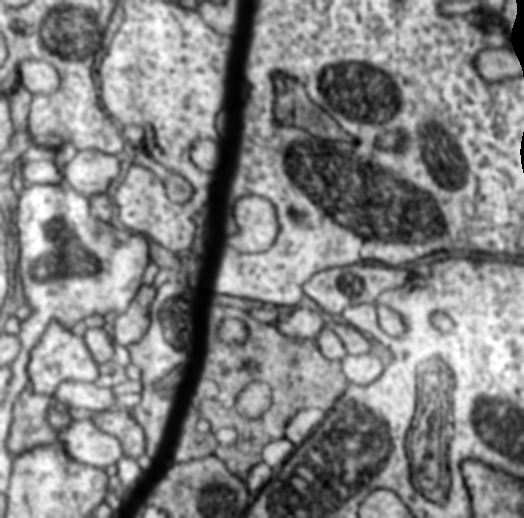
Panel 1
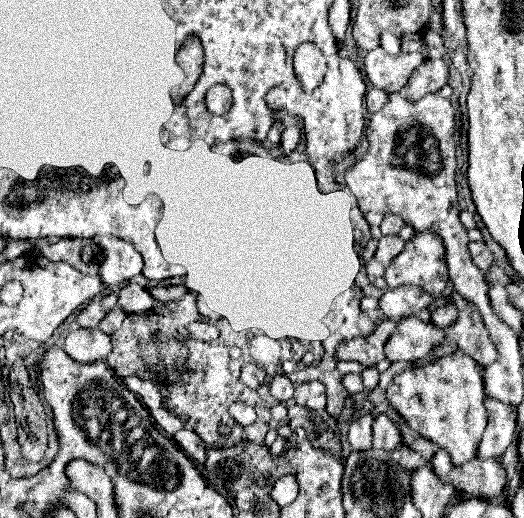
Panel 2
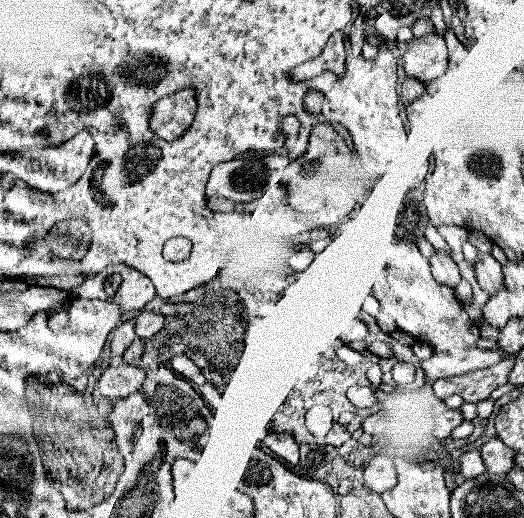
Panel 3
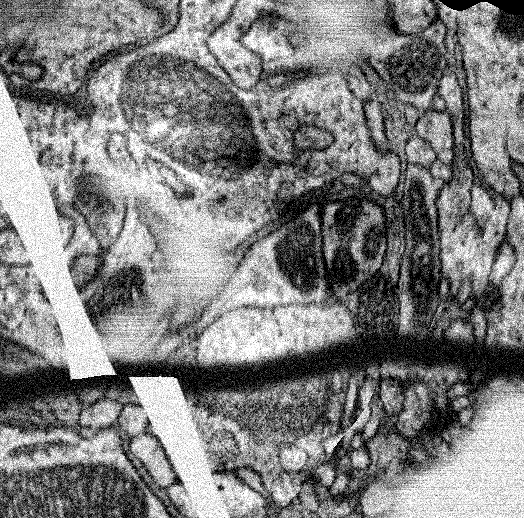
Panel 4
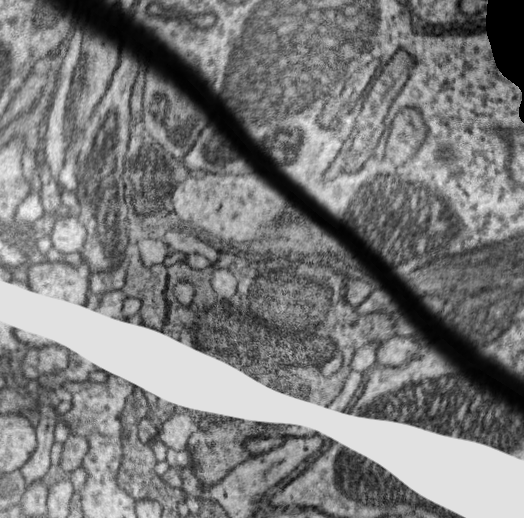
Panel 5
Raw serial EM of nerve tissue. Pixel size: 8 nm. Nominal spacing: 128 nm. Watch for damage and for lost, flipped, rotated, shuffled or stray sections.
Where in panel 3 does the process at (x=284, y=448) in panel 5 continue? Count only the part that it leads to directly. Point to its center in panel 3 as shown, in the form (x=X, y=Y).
(x=284, y=445)

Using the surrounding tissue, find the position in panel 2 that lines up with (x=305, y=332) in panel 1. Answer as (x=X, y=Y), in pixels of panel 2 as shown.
(x=143, y=298)

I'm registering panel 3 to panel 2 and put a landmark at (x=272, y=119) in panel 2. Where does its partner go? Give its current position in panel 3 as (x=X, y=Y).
(x=277, y=124)

